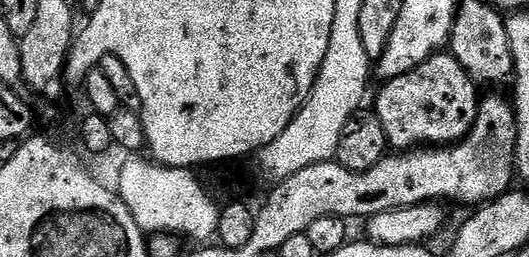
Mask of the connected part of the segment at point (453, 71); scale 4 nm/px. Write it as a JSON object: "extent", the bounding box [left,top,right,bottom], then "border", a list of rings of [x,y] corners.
{"extent":[375,52,479,152],"border":[[[449,52],[432,54],[426,62],[419,64],[419,68],[384,83],[380,88],[382,90],[377,94],[375,112],[383,124],[383,132],[387,136],[389,146],[397,152],[454,145],[468,136],[477,119],[479,87],[471,80],[463,64],[459,64],[459,60],[455,60]]]}

